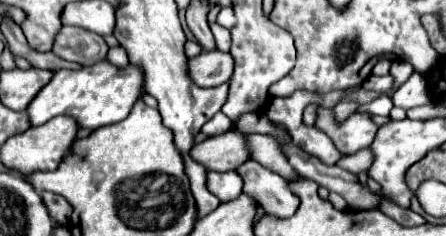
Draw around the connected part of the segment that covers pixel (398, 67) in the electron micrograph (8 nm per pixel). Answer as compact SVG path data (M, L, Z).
M394 62L390 74L392 74L392 78L394 78L394 84L392 84L392 92L388 92L386 96L392 98L394 92L396 92L396 88L400 88L400 86L414 74L414 66L408 64L408 62Z

